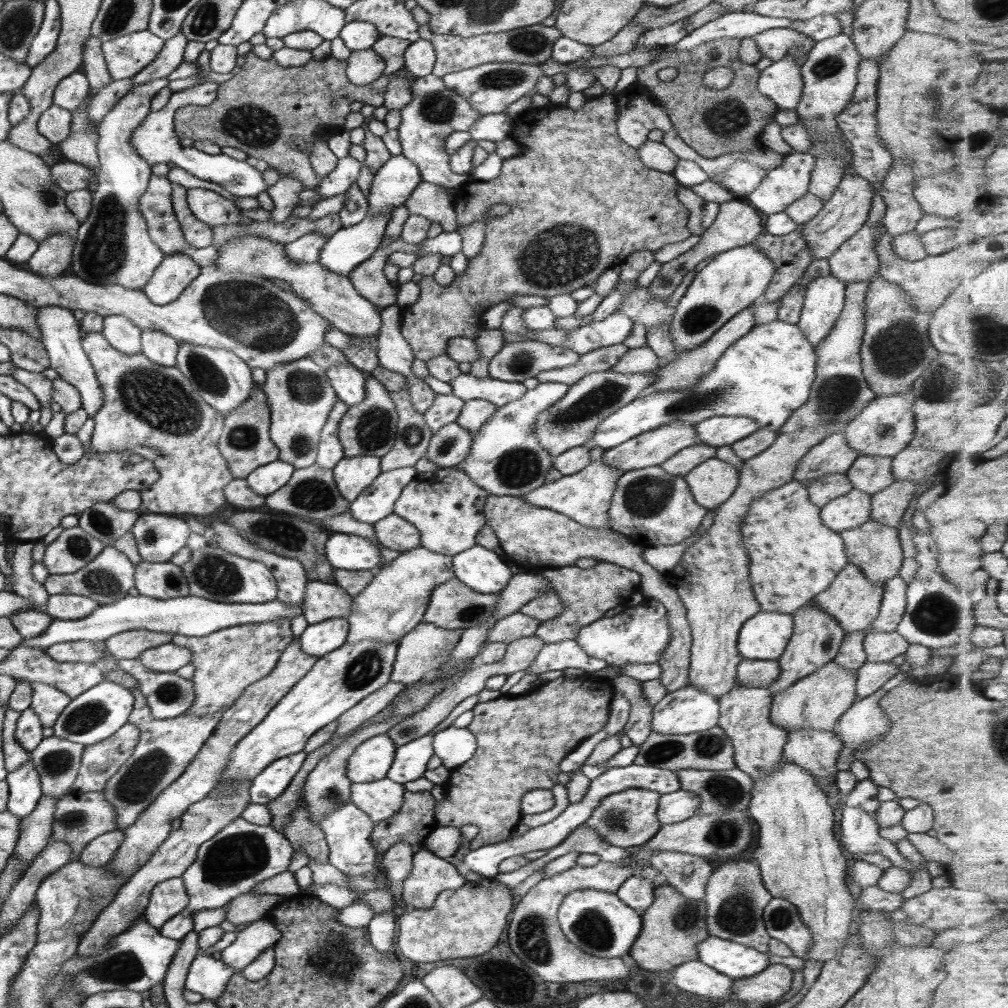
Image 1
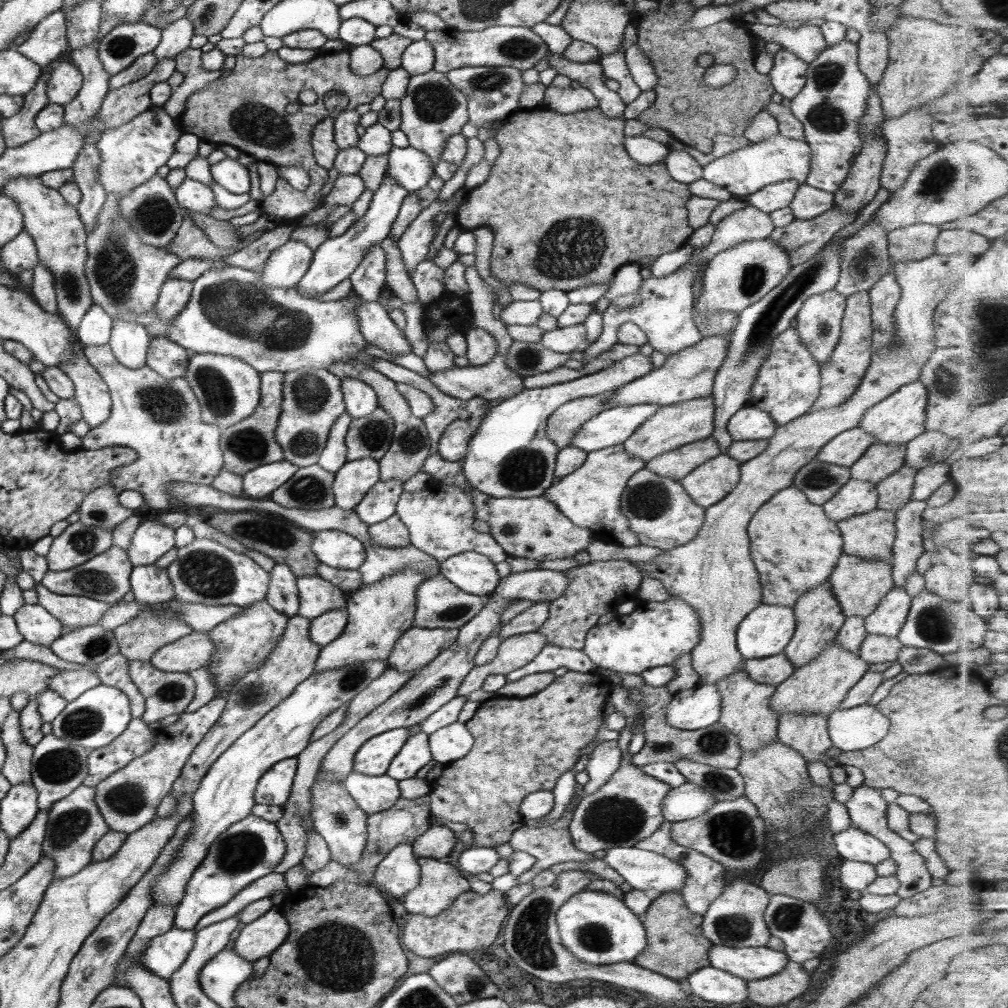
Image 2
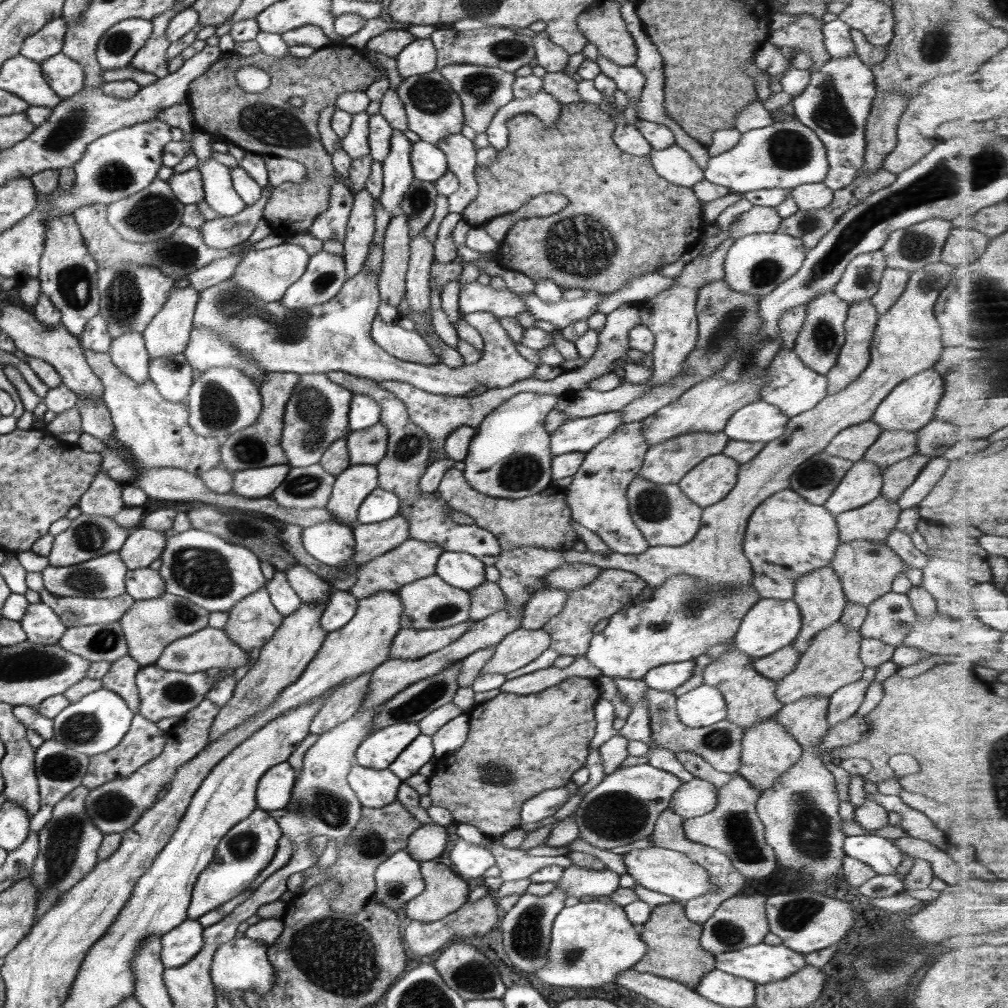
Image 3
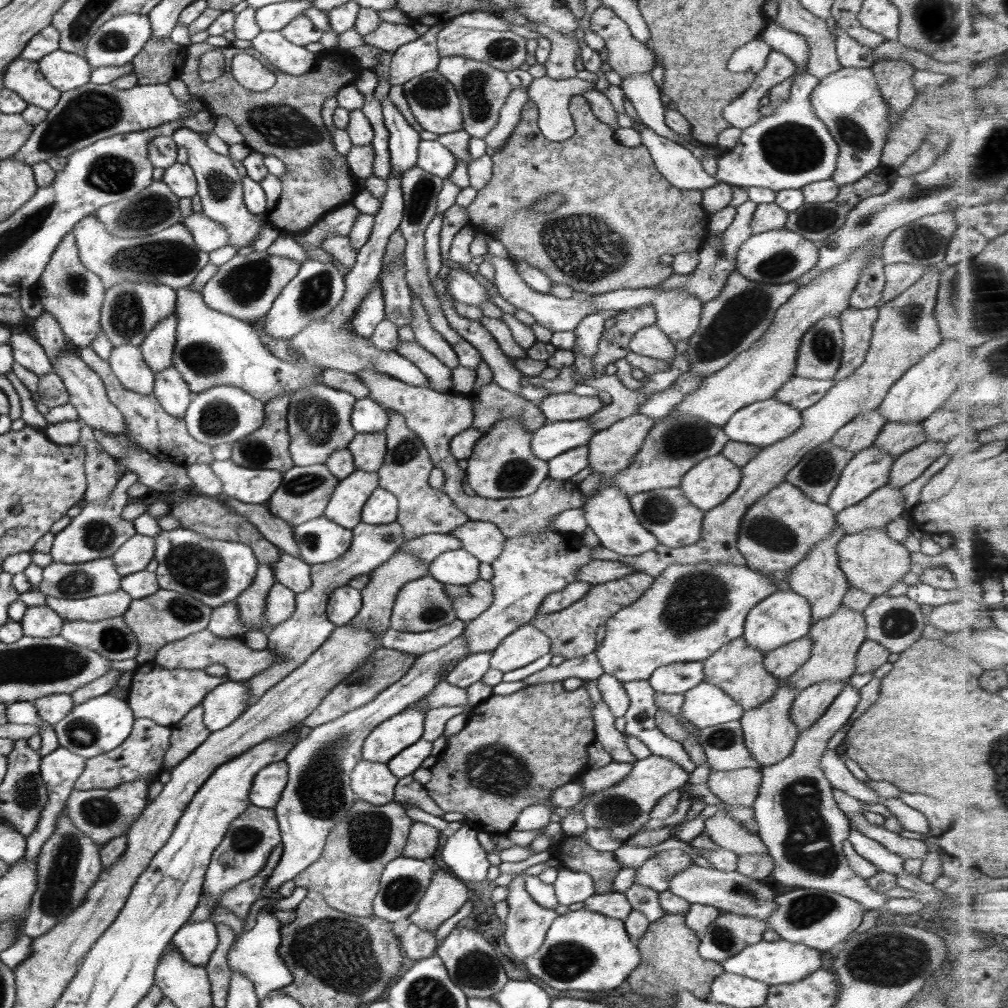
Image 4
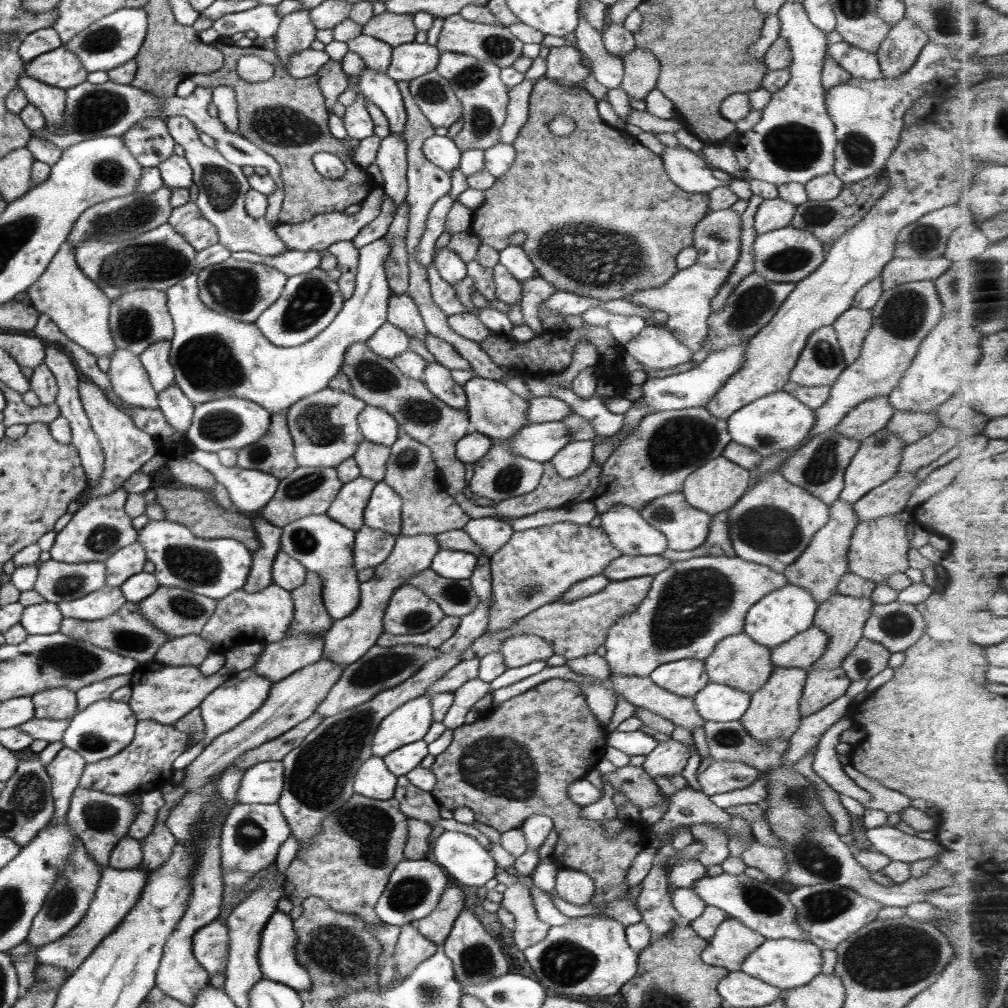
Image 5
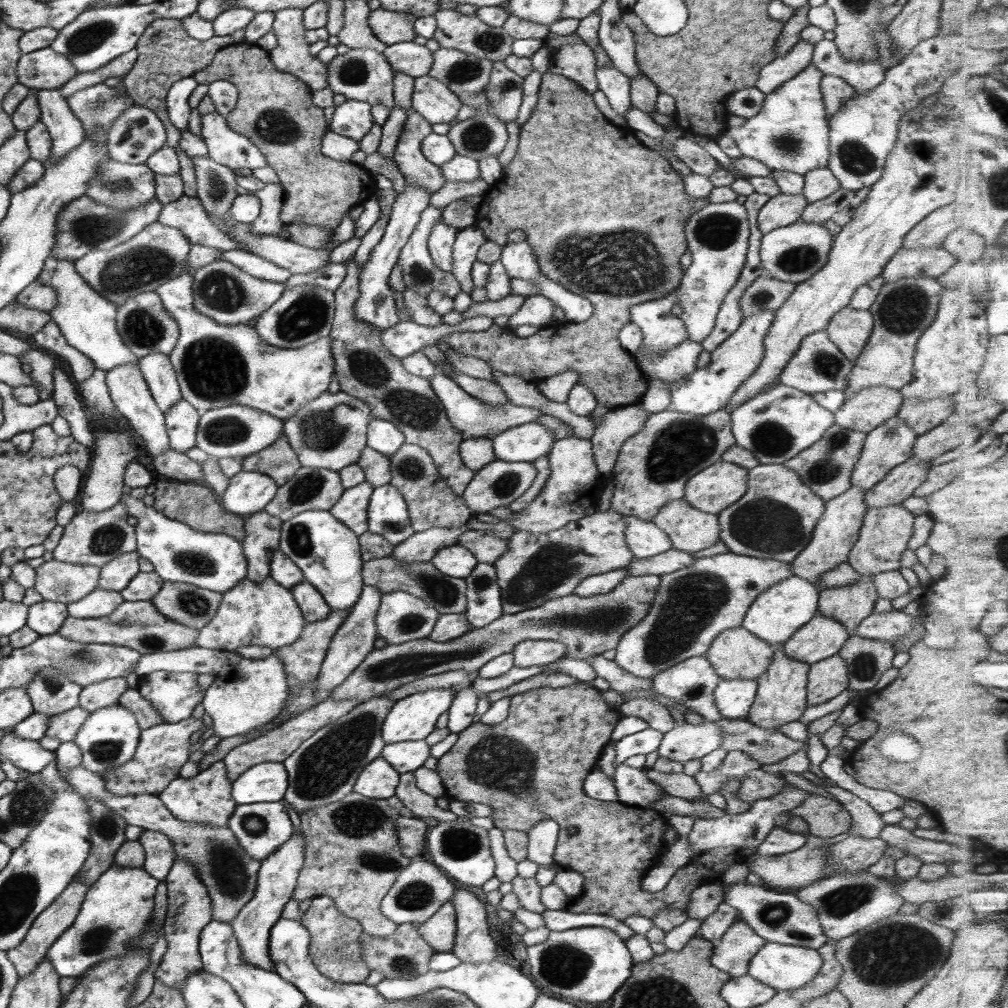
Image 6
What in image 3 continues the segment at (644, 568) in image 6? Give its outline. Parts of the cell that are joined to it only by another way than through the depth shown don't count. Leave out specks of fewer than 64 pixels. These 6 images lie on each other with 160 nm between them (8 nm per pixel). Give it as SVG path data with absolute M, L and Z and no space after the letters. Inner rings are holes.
M565 562L557 570L549 572L545 578L547 588L559 588L569 593L590 584L601 570L602 568L591 564L568 564Z

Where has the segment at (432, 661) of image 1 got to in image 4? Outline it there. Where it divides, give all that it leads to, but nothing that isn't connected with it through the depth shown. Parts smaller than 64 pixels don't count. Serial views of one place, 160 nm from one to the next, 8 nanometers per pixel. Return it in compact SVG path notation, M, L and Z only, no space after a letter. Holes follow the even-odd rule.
M460 619L453 620L450 624L426 632L402 632L388 627L380 636L379 644L384 648L390 648L414 654L419 657L425 652L430 652L442 645L448 644L457 636L465 632L466 622Z

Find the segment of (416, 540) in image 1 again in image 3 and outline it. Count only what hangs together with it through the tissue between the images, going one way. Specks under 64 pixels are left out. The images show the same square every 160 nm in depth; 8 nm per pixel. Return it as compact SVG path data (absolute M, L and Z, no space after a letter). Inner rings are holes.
M400 514L382 522L358 523L351 528L355 534L355 553L339 571L356 572L360 565L388 551L393 551L405 540L410 539L409 522Z

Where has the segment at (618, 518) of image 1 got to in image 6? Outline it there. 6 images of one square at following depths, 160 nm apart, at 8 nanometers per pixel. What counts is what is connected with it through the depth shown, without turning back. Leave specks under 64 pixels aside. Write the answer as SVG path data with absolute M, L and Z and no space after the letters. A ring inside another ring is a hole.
M683 498L666 503L651 522L666 532L679 551L698 553L720 541L718 515L702 512Z

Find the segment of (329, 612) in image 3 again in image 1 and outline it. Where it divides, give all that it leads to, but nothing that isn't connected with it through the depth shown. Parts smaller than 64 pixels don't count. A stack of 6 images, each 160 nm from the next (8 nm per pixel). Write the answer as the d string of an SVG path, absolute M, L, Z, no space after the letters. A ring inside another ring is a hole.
M346 617L330 618L309 624L299 636L302 652L321 657L347 642L349 622Z

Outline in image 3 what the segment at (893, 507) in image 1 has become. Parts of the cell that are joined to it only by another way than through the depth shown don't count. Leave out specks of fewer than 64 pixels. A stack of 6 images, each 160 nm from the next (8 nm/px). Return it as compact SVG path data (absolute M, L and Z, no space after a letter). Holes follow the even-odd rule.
M916 453L904 460L899 460L883 470L881 495L888 500L897 501L900 495L910 486L924 465L932 458Z

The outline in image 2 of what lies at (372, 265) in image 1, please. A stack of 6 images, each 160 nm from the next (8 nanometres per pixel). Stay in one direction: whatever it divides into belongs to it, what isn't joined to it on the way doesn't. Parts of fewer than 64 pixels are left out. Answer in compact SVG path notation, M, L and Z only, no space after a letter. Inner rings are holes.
M392 295L387 306L392 309L398 308L402 313L406 314L407 326L403 332L404 337L406 337L408 344L411 346L412 354L423 358L426 349L429 347L429 342L427 341L426 333L424 333L423 314L420 305L407 305Z

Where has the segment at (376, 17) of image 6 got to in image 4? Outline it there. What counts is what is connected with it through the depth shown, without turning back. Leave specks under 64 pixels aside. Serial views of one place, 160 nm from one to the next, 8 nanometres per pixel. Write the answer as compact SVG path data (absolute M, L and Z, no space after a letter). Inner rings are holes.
M381 21L378 28L363 36L365 45L371 45L385 52L395 52L400 46L416 40L418 33L412 24L395 24Z

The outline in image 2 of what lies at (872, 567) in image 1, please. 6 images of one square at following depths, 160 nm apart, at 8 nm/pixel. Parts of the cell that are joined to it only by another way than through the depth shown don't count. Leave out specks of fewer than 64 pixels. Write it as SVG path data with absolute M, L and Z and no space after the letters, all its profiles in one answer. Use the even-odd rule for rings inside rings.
M881 508L841 520L837 526L843 538L843 552L891 563L895 520L894 510Z

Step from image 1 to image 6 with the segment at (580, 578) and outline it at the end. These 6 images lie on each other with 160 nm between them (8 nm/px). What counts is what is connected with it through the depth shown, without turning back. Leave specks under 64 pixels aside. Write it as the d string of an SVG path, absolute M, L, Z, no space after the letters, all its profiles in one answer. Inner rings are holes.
M628 575L614 590L606 594L591 597L572 594L554 598L536 608L500 615L494 622L472 629L452 640L438 642L424 637L402 644L387 644L384 648L369 652L348 678L334 688L329 698L357 698L367 701L425 676L460 669L477 671L489 660L511 653L518 643L525 640L552 640L565 644L566 657L584 660L617 647L620 637L648 614L660 583L661 578L658 575Z

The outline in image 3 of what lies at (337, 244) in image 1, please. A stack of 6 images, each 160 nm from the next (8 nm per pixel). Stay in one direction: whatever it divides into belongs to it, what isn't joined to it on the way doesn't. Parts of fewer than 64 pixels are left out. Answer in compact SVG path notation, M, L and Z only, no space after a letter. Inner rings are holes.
M393 128L391 147L383 164L383 189L377 201L386 212L399 212L404 194L414 180L410 153L414 142L404 136L402 130ZM322 250L309 258L306 271L286 290L281 302L286 310L308 310L335 298L346 280L343 256Z

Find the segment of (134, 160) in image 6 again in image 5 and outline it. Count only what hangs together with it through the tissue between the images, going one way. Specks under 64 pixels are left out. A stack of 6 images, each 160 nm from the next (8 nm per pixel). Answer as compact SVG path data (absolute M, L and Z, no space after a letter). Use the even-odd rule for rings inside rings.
M145 118L120 136L141 167L157 167L174 154L174 139L162 119Z

